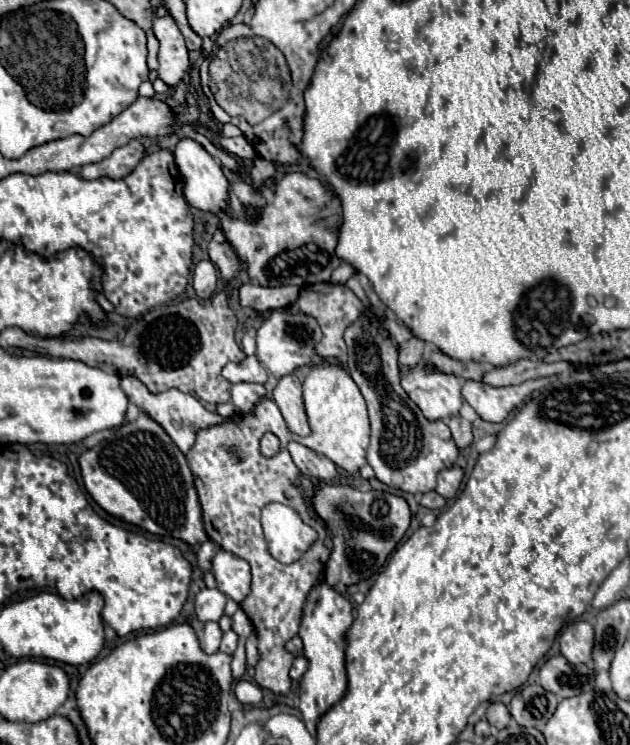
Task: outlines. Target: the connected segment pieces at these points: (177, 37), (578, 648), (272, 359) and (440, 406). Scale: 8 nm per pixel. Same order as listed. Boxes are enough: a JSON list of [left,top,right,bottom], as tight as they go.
[[154,15,190,87],[560,621,594,663],[256,309,322,379],[400,367,462,421]]

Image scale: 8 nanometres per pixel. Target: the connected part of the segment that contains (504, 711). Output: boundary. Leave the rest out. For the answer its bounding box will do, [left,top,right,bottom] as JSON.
[486,703,510,729]

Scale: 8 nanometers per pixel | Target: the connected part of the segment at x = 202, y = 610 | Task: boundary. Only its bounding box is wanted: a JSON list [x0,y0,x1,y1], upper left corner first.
[194,587,226,623]

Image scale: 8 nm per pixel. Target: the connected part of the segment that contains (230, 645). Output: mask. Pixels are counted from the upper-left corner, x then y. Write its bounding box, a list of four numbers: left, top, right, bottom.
[220,629,238,655]

